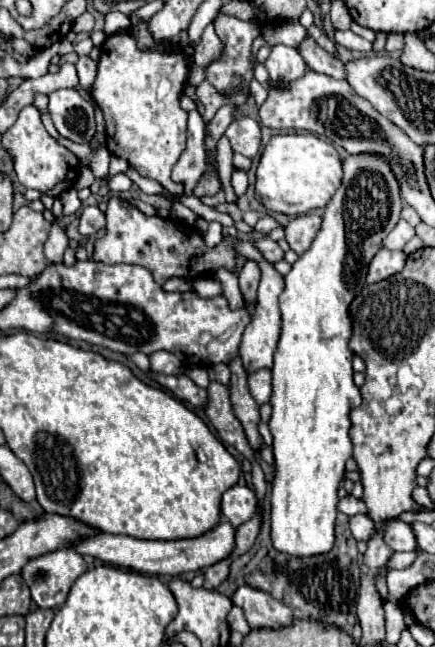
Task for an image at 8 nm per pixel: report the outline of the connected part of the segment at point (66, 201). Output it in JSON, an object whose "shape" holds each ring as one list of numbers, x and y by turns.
{"shape":[[75,188,65,190,65,192,59,196,59,200,63,202,63,216,69,216,69,214,73,214,75,210,81,208,81,200,79,200]]}

